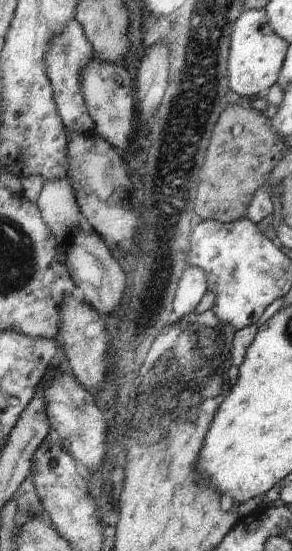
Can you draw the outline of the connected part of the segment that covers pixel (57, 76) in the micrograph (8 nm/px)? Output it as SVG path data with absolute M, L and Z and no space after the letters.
M76 20L69 21L69 25L65 25L65 31L53 41L48 60L45 61L45 69L48 70L49 79L56 93L57 107L68 133L89 133L95 128L82 94L82 76L85 65L91 60L92 46L89 45L83 27Z

